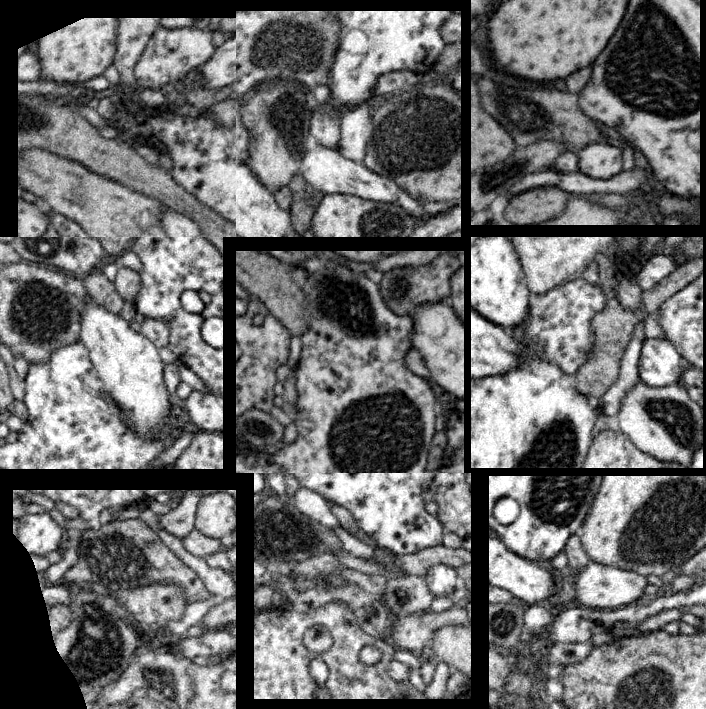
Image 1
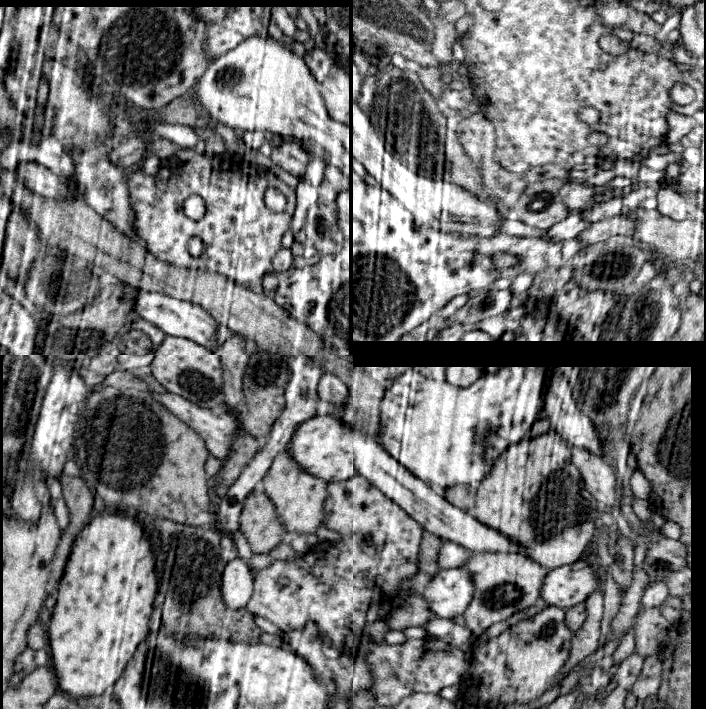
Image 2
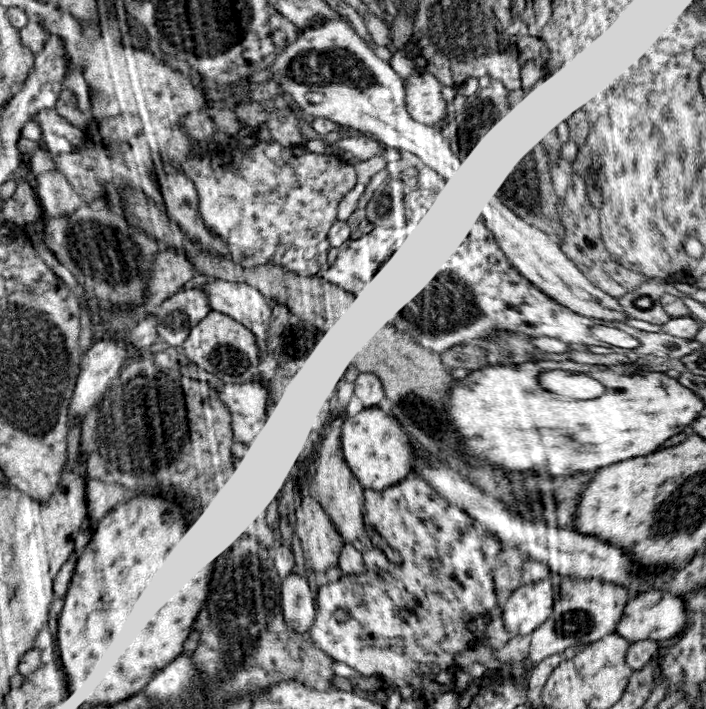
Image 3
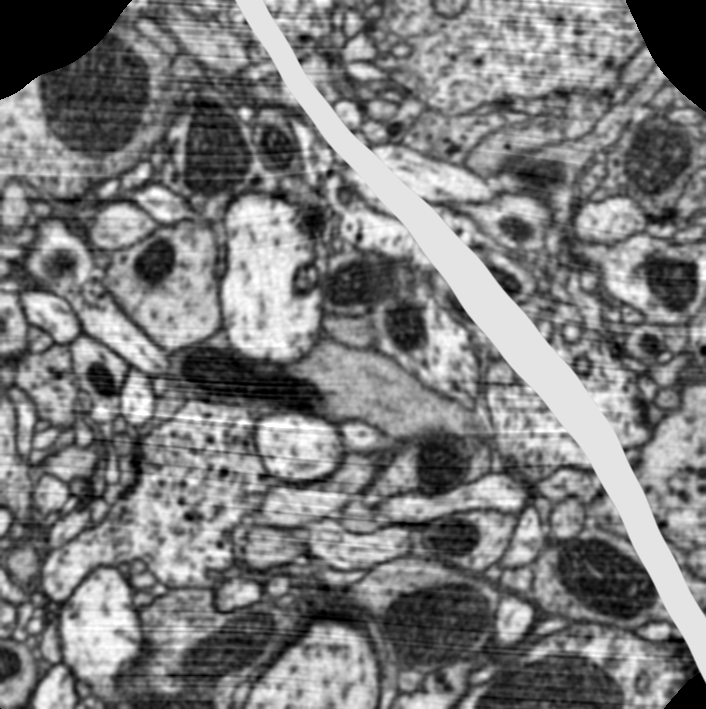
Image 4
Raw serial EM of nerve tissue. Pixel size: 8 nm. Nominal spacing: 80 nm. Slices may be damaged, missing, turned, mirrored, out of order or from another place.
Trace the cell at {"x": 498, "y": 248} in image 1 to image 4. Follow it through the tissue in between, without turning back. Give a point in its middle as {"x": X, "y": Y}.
{"x": 297, "y": 447}

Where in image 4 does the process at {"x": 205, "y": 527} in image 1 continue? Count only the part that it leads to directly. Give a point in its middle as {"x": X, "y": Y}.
{"x": 612, "y": 219}

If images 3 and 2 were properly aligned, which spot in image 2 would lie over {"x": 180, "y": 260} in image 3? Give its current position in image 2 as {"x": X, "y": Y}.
{"x": 133, "y": 284}

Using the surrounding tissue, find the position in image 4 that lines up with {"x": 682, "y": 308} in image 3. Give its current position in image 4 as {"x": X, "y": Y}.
{"x": 371, "y": 103}

